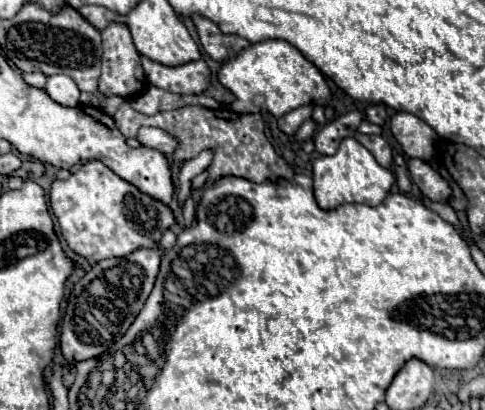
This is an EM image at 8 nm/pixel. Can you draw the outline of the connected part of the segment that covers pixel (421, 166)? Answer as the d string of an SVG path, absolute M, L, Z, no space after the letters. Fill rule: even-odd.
M411 159L409 175L411 175L411 181L419 187L419 191L425 197L429 197L433 201L447 201L451 197L449 183L429 163L425 163L421 159Z

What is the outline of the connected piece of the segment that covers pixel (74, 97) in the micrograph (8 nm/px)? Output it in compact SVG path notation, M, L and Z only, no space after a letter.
M65 75L47 77L47 83L43 89L59 105L65 105L65 107L79 105L79 89L71 77L65 77Z

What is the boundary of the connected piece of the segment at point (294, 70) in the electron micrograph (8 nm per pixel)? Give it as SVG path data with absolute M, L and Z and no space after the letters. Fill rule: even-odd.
M267 39L255 43L243 49L237 57L225 61L219 71L219 81L237 97L234 111L241 114L259 113L264 97L267 111L273 117L281 117L301 105L325 107L333 95L321 71L309 59L305 59L297 47L281 39ZM257 95L261 95L261 104L254 103Z

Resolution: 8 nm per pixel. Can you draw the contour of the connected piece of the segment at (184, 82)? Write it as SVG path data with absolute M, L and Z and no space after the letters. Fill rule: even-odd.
M147 57L141 59L147 81L155 87L167 89L177 95L201 95L211 87L211 69L203 59L179 67L165 67Z

